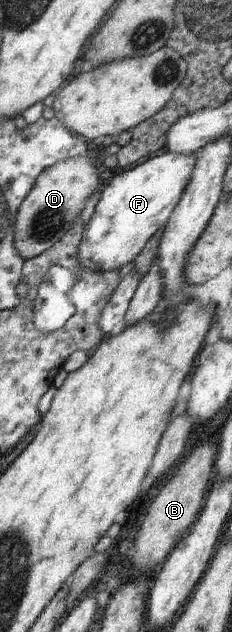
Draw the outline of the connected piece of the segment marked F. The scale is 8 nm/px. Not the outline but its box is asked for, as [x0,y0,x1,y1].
[77,151,196,272]

